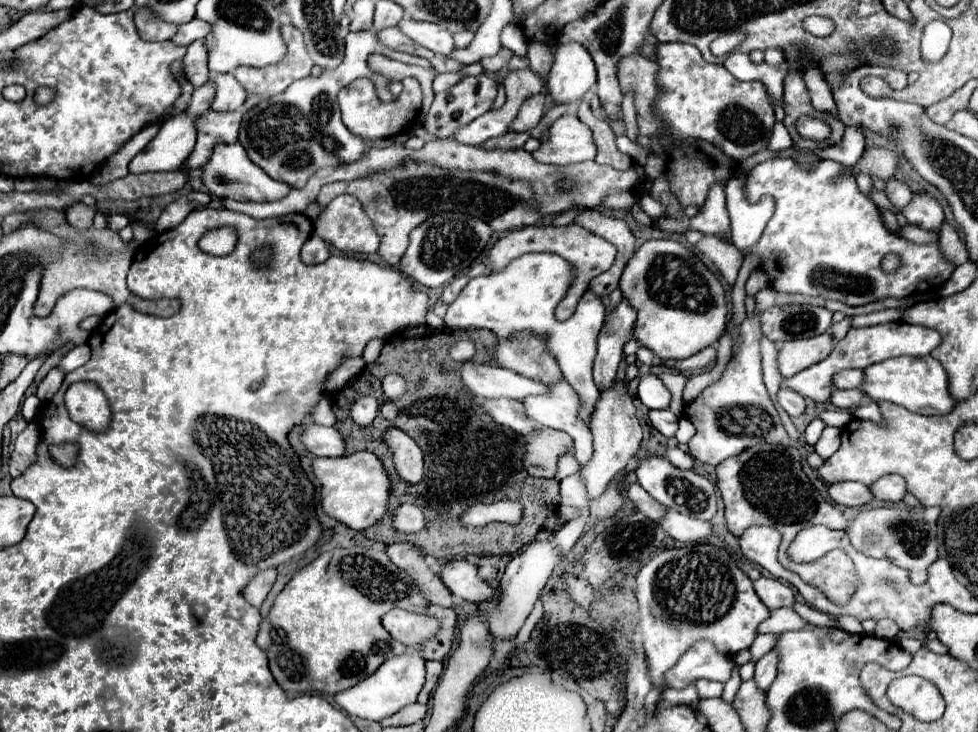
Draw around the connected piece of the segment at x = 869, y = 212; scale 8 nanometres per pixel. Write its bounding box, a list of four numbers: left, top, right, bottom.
[745,159,953,305]

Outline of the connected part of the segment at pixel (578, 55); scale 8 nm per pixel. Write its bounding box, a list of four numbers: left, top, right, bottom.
[549,43,597,103]

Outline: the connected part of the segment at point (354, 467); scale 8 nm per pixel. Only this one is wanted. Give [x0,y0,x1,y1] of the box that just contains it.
[313,451,391,531]

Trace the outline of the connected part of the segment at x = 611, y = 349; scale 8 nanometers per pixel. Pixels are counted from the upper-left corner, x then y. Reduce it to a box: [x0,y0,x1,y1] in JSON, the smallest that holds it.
[593,297,637,389]

